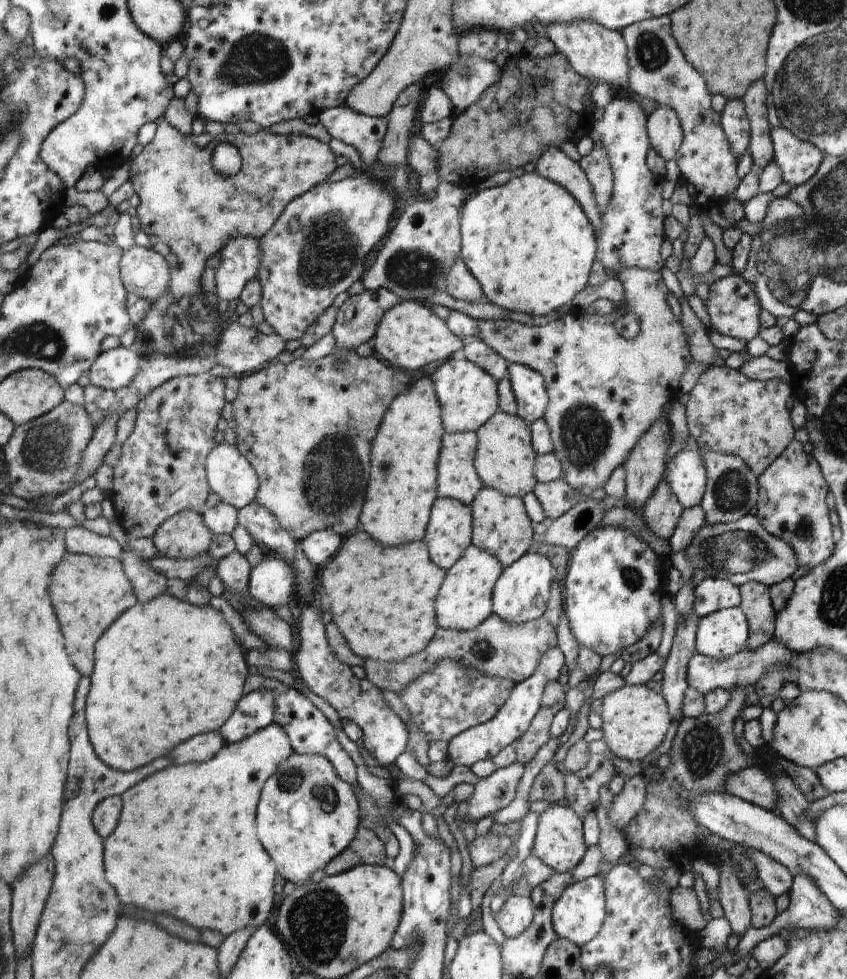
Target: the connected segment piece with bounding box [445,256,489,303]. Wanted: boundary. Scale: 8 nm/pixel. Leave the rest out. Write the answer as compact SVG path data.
M460 256L454 260L455 264L446 274L446 289L448 295L454 299L468 301L470 303L489 302L482 293L480 284L468 271Z

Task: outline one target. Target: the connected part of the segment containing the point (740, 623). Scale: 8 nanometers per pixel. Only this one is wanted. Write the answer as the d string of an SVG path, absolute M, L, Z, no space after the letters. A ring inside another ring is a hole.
M723 609L699 620L695 648L715 660L731 659L745 650L750 635L750 624L742 609Z

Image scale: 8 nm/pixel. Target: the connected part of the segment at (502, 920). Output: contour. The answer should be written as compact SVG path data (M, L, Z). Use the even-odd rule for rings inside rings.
M511 895L494 917L504 935L513 938L530 927L535 918L535 909L528 896Z

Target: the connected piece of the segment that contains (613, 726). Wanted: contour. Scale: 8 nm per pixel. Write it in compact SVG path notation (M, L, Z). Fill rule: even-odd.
M626 685L610 692L602 700L602 739L607 752L621 760L642 761L664 741L670 726L666 698L646 685Z

